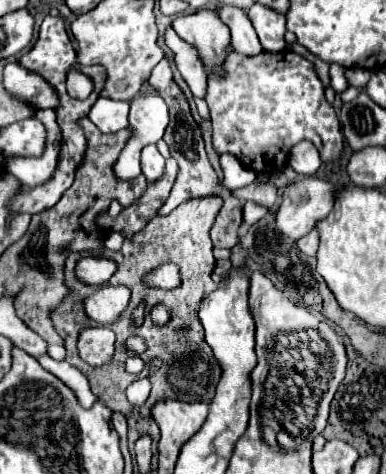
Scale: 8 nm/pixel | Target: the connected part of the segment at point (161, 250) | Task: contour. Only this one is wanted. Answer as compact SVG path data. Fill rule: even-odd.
M202 196L196 200L186 200L184 204L180 204L178 208L174 208L168 216L158 216L152 218L140 232L136 232L130 240L124 240L122 244L122 252L108 252L108 258L114 258L118 262L118 272L116 276L112 276L110 284L112 286L128 286L132 296L130 296L130 310L140 302L146 300L148 302L148 310L152 310L156 304L162 304L168 308L170 318L166 326L158 326L154 324L150 318L144 320L144 324L140 328L132 328L130 326L130 314L128 310L124 310L120 314L120 318L116 322L112 322L112 330L116 332L116 350L112 356L110 364L104 364L100 368L94 368L90 364L86 364L80 356L78 356L78 336L82 332L82 328L86 328L86 312L84 312L84 298L90 296L94 292L94 288L84 286L76 280L64 278L64 284L68 286L68 292L72 296L64 298L56 308L52 308L50 318L52 324L56 328L56 332L64 338L64 346L66 346L66 362L80 368L88 382L92 392L114 412L122 412L128 418L128 428L130 428L130 436L128 436L128 444L130 448L136 444L136 440L144 434L152 436L152 444L156 444L160 432L154 424L144 422L144 406L138 408L128 408L128 400L124 396L124 388L136 380L136 378L150 378L152 382L152 392L150 392L150 400L148 400L148 408L158 402L160 398L176 398L176 400L184 400L184 402L210 402L214 398L216 392L216 384L220 378L220 366L212 354L212 350L208 348L206 340L204 340L204 328L200 324L198 318L198 306L204 300L204 296L208 296L210 292L214 292L218 288L218 284L212 280L212 270L214 270L214 256L212 256L212 242L210 242L210 228L214 224L214 218L218 214L222 206L222 200L218 196ZM162 264L176 264L180 268L180 286L172 288L172 290L160 290L154 288L150 290L144 284L144 276L152 270L156 270ZM130 336L140 336L146 340L146 350L140 354L144 360L152 360L152 358L160 358L166 366L166 370L146 370L140 376L132 376L124 370L124 360L126 360L126 338Z

